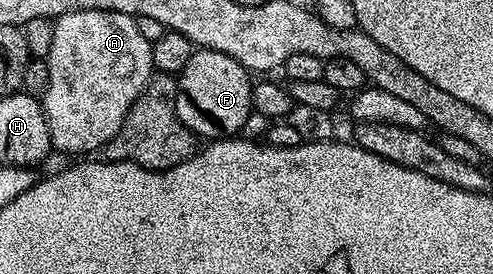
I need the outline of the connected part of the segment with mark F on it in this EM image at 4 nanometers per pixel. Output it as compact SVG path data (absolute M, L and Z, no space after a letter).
M196 49L189 64L185 64L183 71L177 75L177 81L185 95L175 101L177 116L200 139L218 140L238 135L253 113L252 75L237 60L233 60L233 56L225 56L225 52Z

